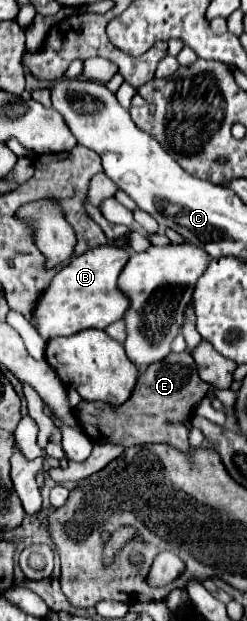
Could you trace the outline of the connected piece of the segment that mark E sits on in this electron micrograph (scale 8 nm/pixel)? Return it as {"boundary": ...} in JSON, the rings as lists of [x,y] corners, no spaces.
{"boundary":[[[170,353],[166,359],[148,365],[136,383],[132,397],[122,407],[110,407],[108,403],[82,401],[74,413],[92,439],[92,443],[118,443],[122,447],[142,443],[168,443],[182,451],[188,451],[188,431],[182,421],[190,417],[192,405],[208,393],[210,385],[198,377],[194,359],[190,353]]]}

